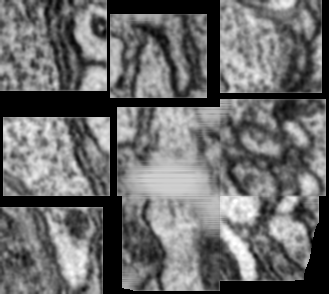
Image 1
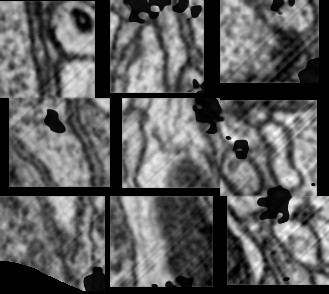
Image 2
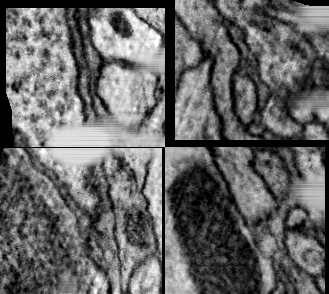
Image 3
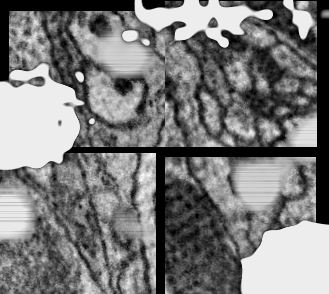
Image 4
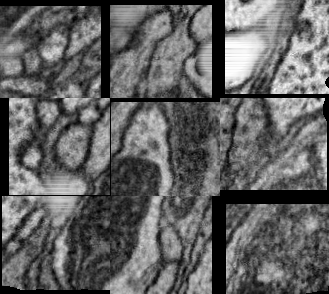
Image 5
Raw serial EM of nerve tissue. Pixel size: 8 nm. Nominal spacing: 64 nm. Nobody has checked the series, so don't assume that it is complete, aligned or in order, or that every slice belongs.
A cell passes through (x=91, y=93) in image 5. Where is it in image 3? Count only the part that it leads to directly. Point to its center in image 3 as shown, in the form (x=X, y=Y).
(x=245, y=90)

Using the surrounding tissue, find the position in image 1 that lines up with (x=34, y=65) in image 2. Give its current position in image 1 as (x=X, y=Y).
(x=48, y=65)

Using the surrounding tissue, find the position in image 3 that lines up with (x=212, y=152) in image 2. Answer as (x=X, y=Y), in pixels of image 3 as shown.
(x=223, y=165)

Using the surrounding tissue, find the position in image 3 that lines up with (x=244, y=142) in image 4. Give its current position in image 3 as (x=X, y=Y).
(x=276, y=131)

